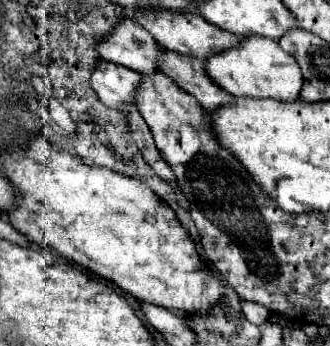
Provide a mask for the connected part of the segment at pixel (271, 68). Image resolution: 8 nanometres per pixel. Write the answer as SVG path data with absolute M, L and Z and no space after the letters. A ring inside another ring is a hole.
M242 40L242 48L230 48L220 56L212 56L206 62L208 76L232 96L250 98L274 98L280 102L294 102L300 98L304 76L294 56L286 54L278 44L270 40Z

